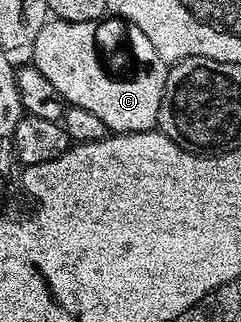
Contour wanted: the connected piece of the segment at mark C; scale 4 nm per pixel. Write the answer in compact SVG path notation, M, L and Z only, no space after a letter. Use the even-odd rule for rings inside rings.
M106 16L100 22L62 22L60 20L46 21L45 26L39 32L39 36L35 36L31 47L32 65L39 68L39 72L43 72L43 76L47 76L47 80L51 80L51 84L55 84L55 89L59 91L59 96L64 98L66 103L79 108L87 108L87 112L99 116L99 120L103 120L106 131L115 134L142 134L145 130L152 130L157 125L157 117L159 116L159 104L163 100L163 84L167 80L167 72L169 66L161 59L159 52L155 52L151 40L147 40L147 36L143 36L143 32L139 32L139 28L129 25L123 18L116 16Z

